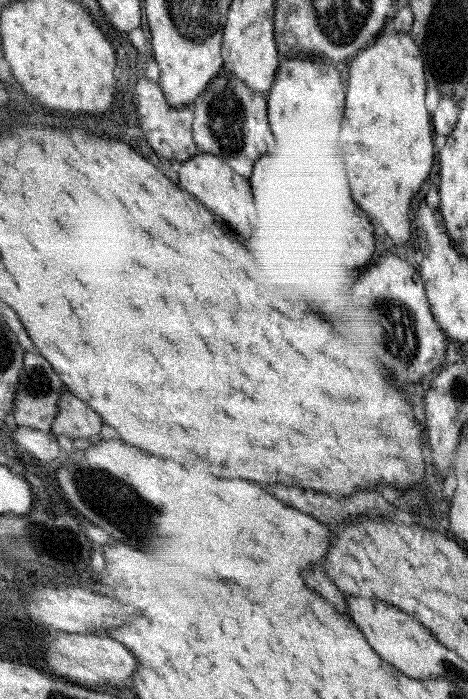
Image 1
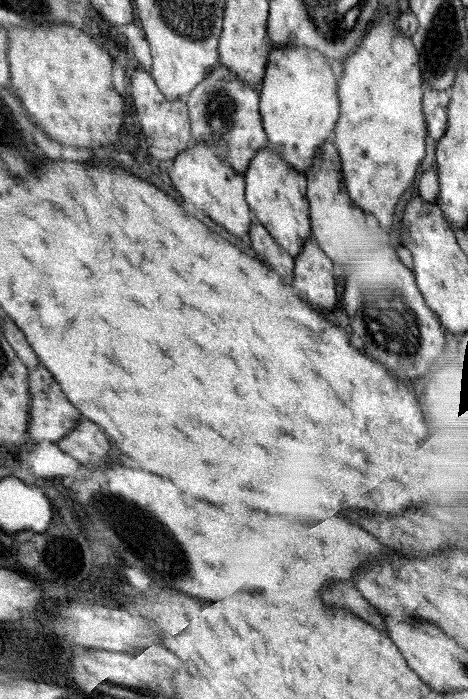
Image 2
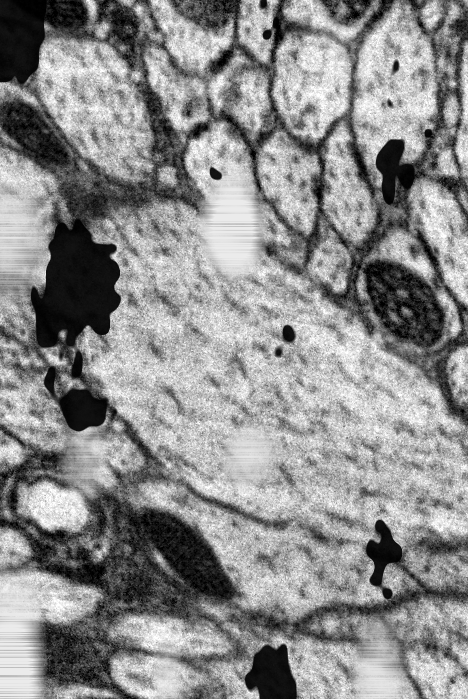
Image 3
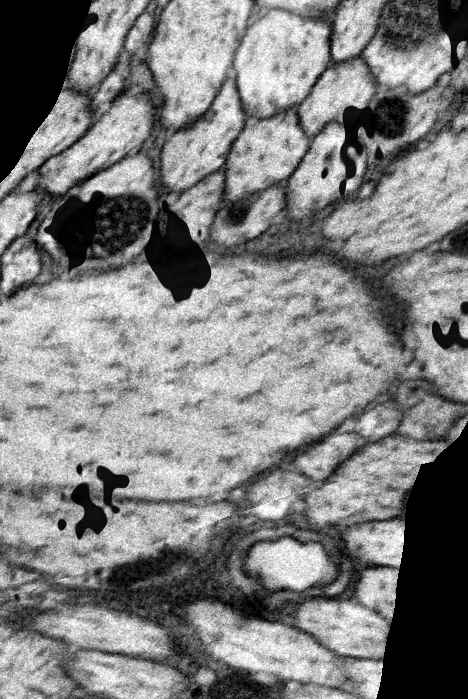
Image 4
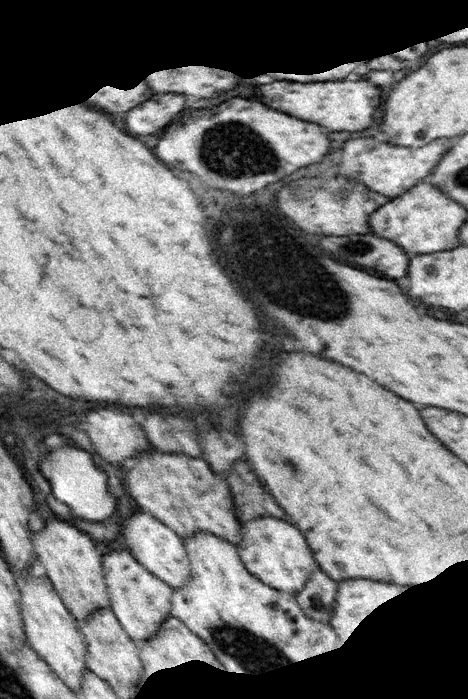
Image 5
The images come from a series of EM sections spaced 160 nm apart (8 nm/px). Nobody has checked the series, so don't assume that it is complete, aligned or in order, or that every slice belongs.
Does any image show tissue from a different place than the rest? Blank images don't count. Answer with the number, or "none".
none

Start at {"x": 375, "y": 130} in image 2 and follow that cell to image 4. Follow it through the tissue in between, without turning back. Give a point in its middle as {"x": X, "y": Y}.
{"x": 196, "y": 34}

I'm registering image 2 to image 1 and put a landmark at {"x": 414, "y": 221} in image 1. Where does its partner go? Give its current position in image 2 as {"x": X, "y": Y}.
{"x": 404, "y": 228}

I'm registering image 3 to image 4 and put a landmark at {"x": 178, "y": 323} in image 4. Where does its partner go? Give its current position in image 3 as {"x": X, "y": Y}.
{"x": 302, "y": 353}

